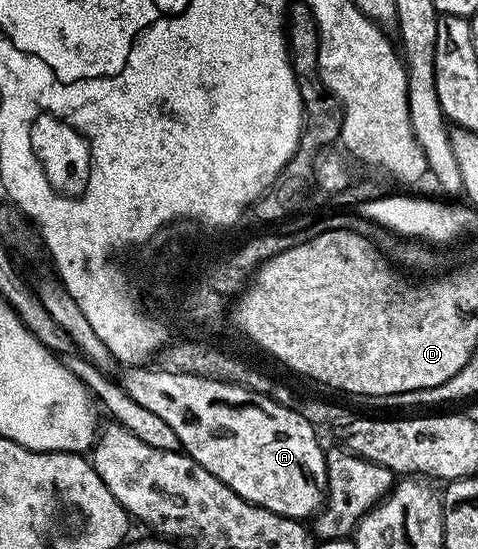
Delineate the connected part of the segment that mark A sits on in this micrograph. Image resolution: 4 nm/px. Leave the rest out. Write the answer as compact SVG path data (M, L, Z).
M127 365L120 374L120 385L127 396L160 416L179 437L179 444L196 464L208 468L216 480L228 484L236 496L268 508L280 516L310 520L326 501L326 454L318 447L319 431L304 416L289 406L282 406L275 398L250 389L238 380L203 378L201 374L183 374L169 368L149 370L149 365Z

